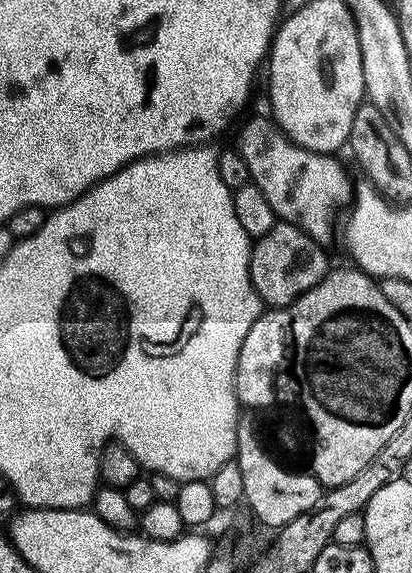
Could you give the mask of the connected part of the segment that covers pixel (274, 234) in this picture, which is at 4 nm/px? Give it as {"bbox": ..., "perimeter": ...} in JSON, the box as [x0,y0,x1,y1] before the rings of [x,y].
{"bbox":[249,221,329,308],"perimeter":[[[286,221],[274,224],[267,235],[252,244],[250,250],[249,274],[262,302],[270,308],[281,308],[320,283],[329,272],[325,252],[317,241],[293,224]]]}

